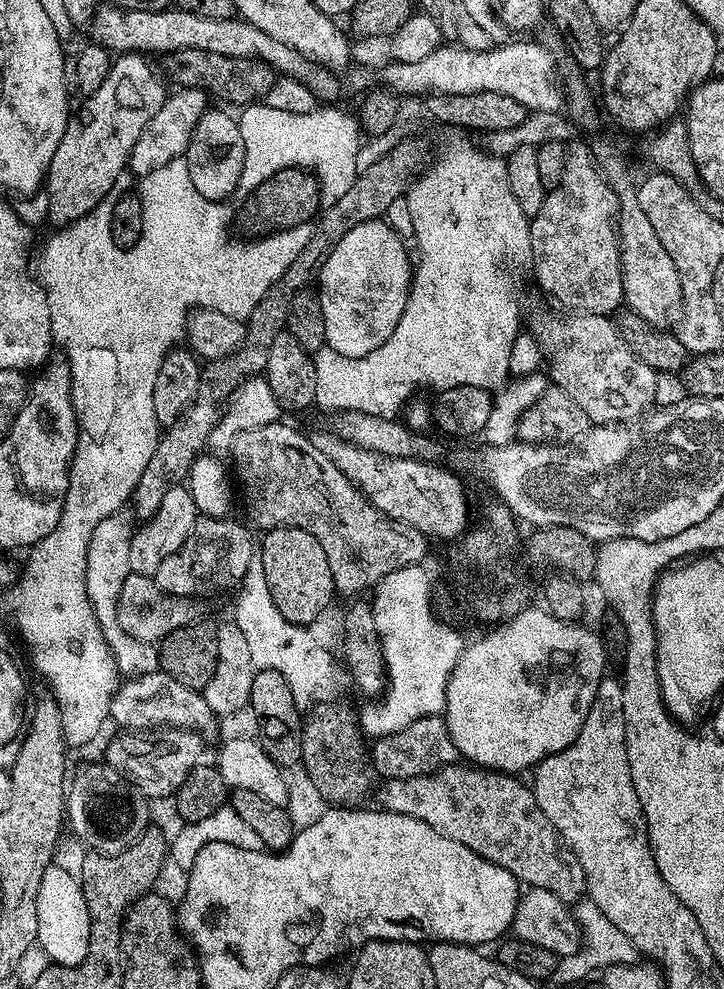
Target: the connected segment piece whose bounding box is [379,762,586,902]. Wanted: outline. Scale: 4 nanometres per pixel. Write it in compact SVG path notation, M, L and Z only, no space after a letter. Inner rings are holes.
M449 762L431 774L415 776L409 780L389 779L385 783L388 785L380 792L379 807L389 812L406 814L410 818L418 818L434 826L434 830L446 834L446 838L454 838L454 842L462 842L462 846L474 850L474 854L510 870L510 874L514 874L521 885L529 889L541 888L550 891L565 902L579 901L586 892L582 866L571 848L561 840L550 818L542 814L531 787L520 780L523 779L512 774L485 770L479 766L465 766L460 762Z

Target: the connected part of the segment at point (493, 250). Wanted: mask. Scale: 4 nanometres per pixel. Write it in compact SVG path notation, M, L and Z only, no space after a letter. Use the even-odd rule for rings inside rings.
M460 144L457 148L446 153L436 165L425 167L420 175L412 181L407 193L408 200L408 220L412 223L412 232L416 235L416 252L420 255L417 259L412 273L412 287L408 294L406 310L390 338L378 346L378 350L370 350L362 358L346 358L346 354L338 354L338 350L330 347L323 347L314 354L316 362L316 377L318 386L316 387L316 404L319 407L329 408L332 412L343 414L346 412L361 412L371 416L391 417L394 412L401 411L405 402L411 401L417 395L420 387L436 388L443 390L446 388L457 388L458 386L478 386L496 390L509 379L510 373L510 352L517 335L522 332L522 312L520 316L520 284L516 281L514 269L527 265L532 258L532 247L530 246L530 218L522 214L522 206L518 206L514 194L510 192L510 182L506 178L506 163L499 156L489 156L487 151L479 150L475 152L468 144Z

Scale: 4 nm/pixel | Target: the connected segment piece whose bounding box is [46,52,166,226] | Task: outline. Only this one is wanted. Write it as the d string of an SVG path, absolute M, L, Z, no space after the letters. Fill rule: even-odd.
M139 52L117 55L110 66L110 74L106 74L106 82L102 82L98 90L87 93L83 97L84 105L71 113L46 181L47 219L53 220L53 225L73 224L110 195L120 171L125 171L138 134L142 134L146 122L150 122L164 104L165 81L148 60L151 59Z

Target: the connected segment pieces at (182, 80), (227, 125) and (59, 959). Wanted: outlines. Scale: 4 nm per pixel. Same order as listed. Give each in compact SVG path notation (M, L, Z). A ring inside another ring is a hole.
M182 50L169 55L163 71L168 71L167 79L173 80L180 88L203 88L205 93L217 96L225 105L238 104L247 106L263 101L265 94L276 84L278 73L265 60L257 60L254 56L234 58L214 54L210 50ZM228 103L228 104L227 104Z
M209 107L202 118L198 118L198 126L194 126L192 131L190 155L186 161L189 176L198 191L205 193L211 200L224 202L229 199L227 196L232 191L236 192L240 187L244 150L239 119L223 112L228 111L223 107L220 108Z
M53 866L42 874L42 884L38 886L38 934L36 944L49 956L53 965L61 968L75 968L86 958L90 946L90 910L86 906L84 891L75 871L67 872L64 868Z

